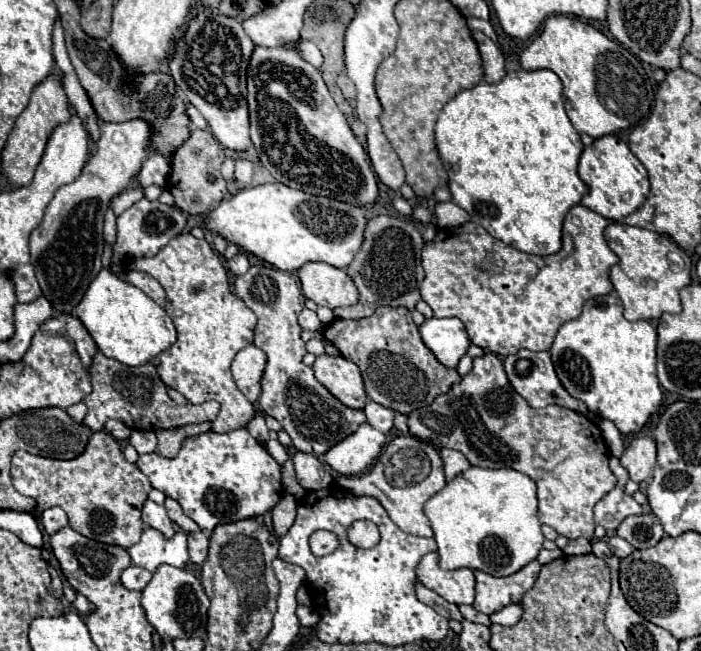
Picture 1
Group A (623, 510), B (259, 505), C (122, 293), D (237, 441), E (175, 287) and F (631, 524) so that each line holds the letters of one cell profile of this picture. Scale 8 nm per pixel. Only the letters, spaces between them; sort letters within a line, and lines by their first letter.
A
B D
C
E
F

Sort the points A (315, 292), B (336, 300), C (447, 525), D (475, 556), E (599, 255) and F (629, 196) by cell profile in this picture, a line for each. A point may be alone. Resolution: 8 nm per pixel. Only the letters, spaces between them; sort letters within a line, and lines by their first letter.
A B
C D
E
F

